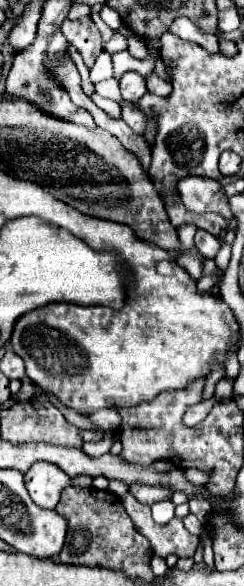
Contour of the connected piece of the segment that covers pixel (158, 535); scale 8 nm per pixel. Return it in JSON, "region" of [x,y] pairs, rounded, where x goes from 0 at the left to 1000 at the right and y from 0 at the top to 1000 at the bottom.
{"region":[[[537,840],[504,846],[504,863],[537,881],[553,901],[619,925],[619,935],[643,949],[684,952],[693,945],[717,945],[725,952],[750,952],[799,945],[816,932],[816,915],[775,911],[750,898],[750,887],[709,884],[668,898],[635,894],[611,863],[561,857],[561,850]]]}

